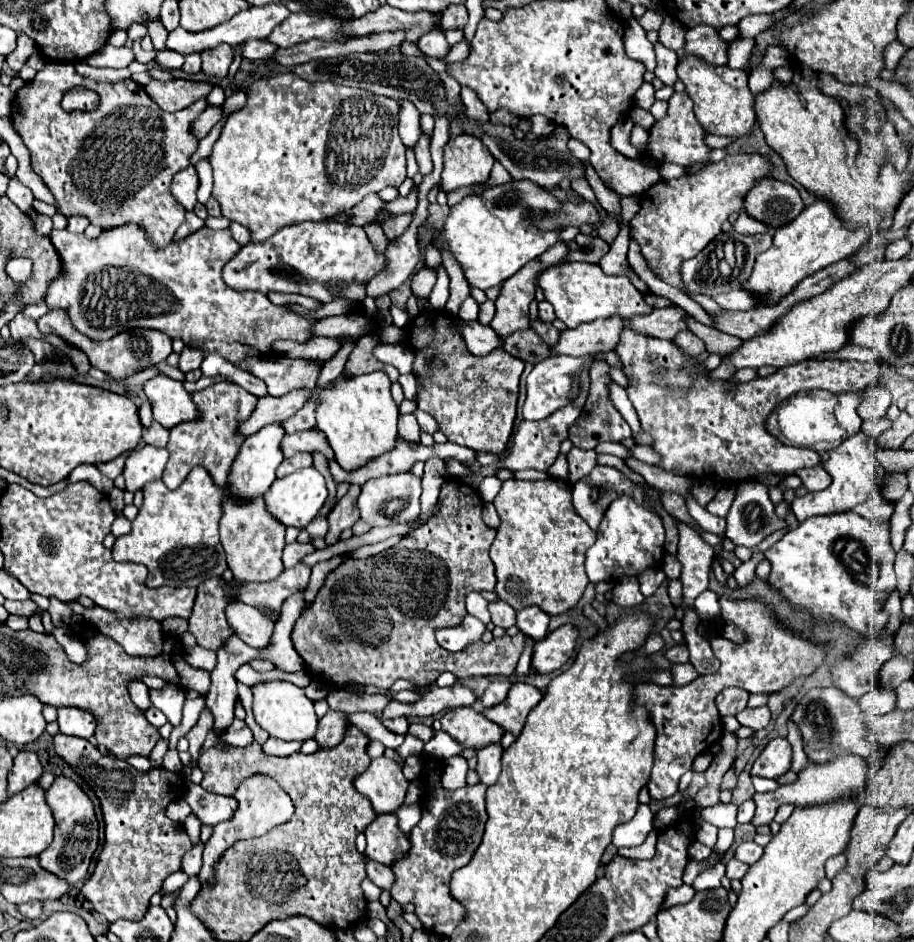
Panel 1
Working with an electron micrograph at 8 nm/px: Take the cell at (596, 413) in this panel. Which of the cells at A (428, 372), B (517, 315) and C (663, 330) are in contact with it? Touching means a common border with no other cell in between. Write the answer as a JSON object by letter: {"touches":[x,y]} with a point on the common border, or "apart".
{"A":"apart","B":"apart","C":"apart"}

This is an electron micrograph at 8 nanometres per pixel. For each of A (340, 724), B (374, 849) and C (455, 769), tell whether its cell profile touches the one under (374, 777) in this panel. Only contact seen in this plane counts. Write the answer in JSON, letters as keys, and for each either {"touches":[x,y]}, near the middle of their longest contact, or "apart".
{"A":"apart","B":{"touches":[386,813]},"C":"apart"}

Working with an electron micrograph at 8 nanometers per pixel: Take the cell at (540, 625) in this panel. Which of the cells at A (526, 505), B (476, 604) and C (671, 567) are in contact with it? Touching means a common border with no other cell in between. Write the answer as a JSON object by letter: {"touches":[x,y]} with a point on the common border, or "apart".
{"A":{"touches":[537,608]},"B":"apart","C":"apart"}

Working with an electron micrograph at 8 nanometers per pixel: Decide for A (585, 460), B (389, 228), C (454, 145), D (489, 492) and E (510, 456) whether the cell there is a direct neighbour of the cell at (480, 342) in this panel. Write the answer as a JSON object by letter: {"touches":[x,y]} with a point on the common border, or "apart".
{"A":"apart","B":"apart","C":"apart","D":"apart","E":"apart"}

